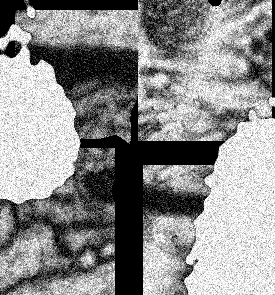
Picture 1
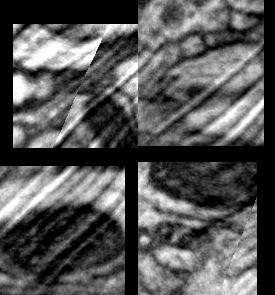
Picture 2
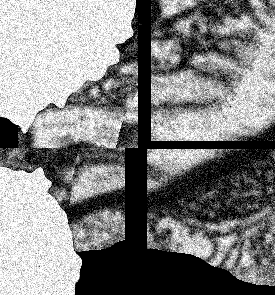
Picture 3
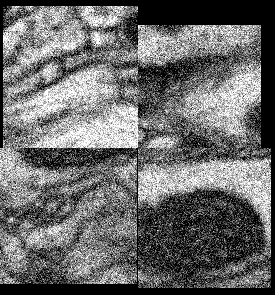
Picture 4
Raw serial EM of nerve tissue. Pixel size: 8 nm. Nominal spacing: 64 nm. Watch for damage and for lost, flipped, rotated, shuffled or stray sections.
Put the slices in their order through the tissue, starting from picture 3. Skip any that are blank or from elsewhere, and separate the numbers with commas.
3, 1, 4, 2

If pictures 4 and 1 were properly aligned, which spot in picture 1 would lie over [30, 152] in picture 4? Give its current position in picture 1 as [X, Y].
[151, 29]

